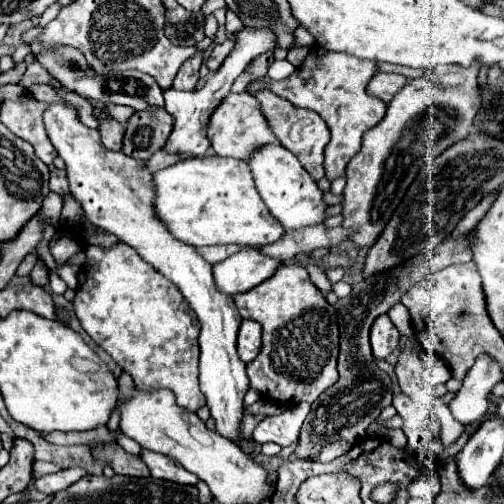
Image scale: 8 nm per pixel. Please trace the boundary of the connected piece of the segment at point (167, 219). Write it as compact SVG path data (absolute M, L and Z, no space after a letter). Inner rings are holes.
M203 156L173 164L155 172L157 216L171 234L191 246L239 244L263 248L285 236L285 228L271 216L263 204L251 168L233 158Z

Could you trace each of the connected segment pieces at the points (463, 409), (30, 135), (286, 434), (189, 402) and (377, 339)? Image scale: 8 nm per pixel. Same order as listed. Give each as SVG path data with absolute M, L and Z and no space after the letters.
M487 354L479 356L473 368L467 372L463 380L463 388L457 392L453 402L449 404L451 414L463 426L475 424L479 418L487 414L487 396L495 384L503 380L503 368L499 362Z
M26 96L20 102L6 100L1 102L1 120L3 124L19 138L33 144L35 154L49 166L57 156L55 146L51 144L45 126L43 126L43 112L47 110L45 102L35 100L33 96Z
M301 402L279 416L265 418L253 432L253 440L259 444L275 442L279 446L291 446L299 440L299 430L309 414L309 403Z
M119 242L113 248L95 248L87 246L85 250L87 262L83 266L87 274L87 282L79 286L77 296L73 300L75 314L83 326L83 330L91 336L91 340L101 346L125 372L131 374L135 386L145 392L153 390L171 390L177 398L177 404L189 412L197 412L205 406L205 396L199 390L199 322L177 286L169 282L163 274L157 274L131 246Z
M387 314L379 316L371 328L371 346L373 346L373 356L377 360L387 358L397 346L399 346L399 332L389 320Z

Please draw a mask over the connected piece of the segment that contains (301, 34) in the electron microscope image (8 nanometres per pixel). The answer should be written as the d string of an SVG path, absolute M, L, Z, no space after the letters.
M301 26L295 30L295 40L299 46L313 46L315 44L315 36L307 28L301 28Z

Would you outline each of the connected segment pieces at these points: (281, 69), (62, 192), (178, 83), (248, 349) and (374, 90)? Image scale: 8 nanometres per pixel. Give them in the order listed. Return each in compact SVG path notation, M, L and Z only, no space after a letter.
M274 60L268 68L267 76L273 80L282 80L290 76L295 71L295 67L284 60Z
M51 172L51 180L49 180L49 186L55 194L59 194L61 198L65 198L69 194L69 182L67 182L67 176L65 172Z
M203 52L191 56L191 58L181 66L181 70L177 72L175 82L173 82L173 88L175 88L175 90L195 90L195 84L197 84L197 80L199 80L201 62L203 62Z
M243 320L239 338L237 338L237 350L239 350L239 358L243 362L255 360L255 356L261 350L261 324L257 324L253 320Z
M379 72L375 74L375 78L369 82L367 90L371 94L377 94L379 98L383 98L383 102L391 102L393 96L407 84L407 78L401 76L401 74L385 74L385 72Z

